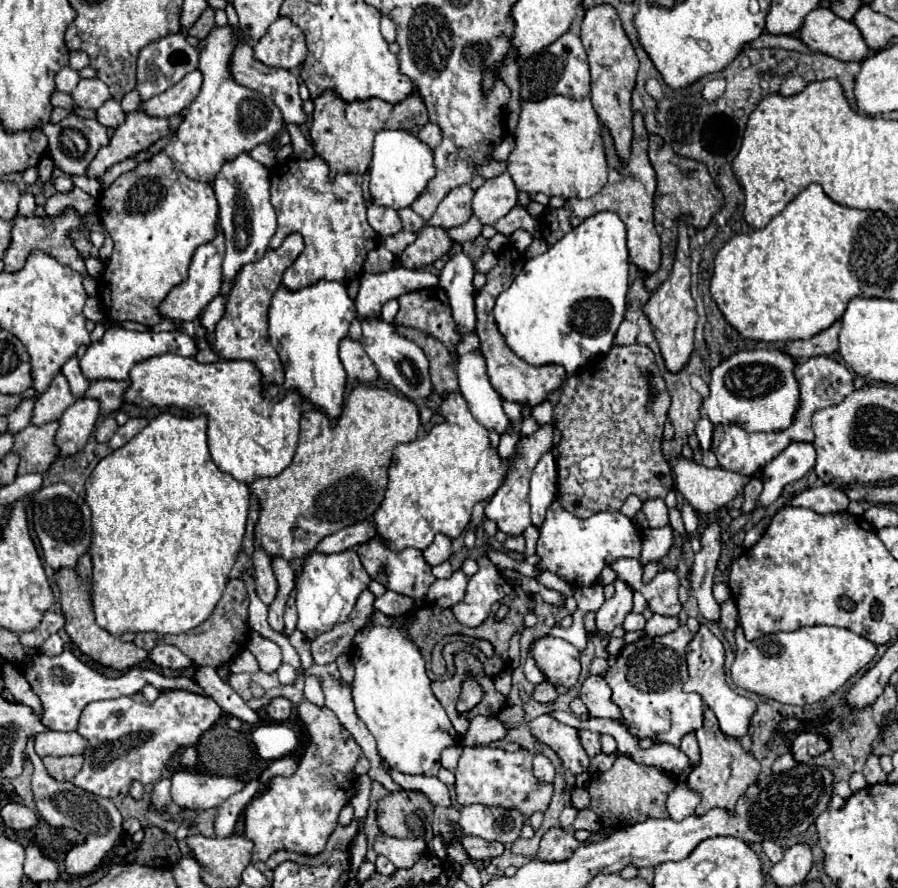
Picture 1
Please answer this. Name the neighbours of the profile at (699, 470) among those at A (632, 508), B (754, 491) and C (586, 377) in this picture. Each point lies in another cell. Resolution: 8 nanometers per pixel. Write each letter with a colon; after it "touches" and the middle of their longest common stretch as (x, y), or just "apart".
A: apart
B: touches (749, 481)
C: touches (672, 472)

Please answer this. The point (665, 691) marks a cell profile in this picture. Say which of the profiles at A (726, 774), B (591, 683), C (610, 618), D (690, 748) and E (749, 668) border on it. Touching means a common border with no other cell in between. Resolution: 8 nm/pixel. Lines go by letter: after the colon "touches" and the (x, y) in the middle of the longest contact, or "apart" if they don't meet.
A: touches (702, 720)
B: touches (615, 702)
C: apart
D: touches (684, 736)
E: apart

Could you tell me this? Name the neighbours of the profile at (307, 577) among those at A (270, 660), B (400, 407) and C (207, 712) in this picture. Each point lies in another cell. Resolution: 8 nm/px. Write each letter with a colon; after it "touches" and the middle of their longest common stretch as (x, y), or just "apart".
A: apart
B: touches (306, 556)
C: apart

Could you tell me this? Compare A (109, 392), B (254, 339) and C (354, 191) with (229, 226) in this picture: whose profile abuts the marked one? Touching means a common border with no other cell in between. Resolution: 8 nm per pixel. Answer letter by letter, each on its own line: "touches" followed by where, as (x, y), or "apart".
A: apart
B: touches (230, 288)
C: touches (273, 208)

